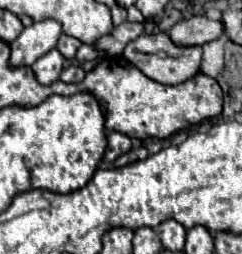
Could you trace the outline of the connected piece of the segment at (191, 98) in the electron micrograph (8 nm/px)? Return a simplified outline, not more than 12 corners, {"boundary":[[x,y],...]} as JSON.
{"boundary":[[118,55],[78,89],[106,129],[166,139],[222,113],[216,79],[162,85]]}

